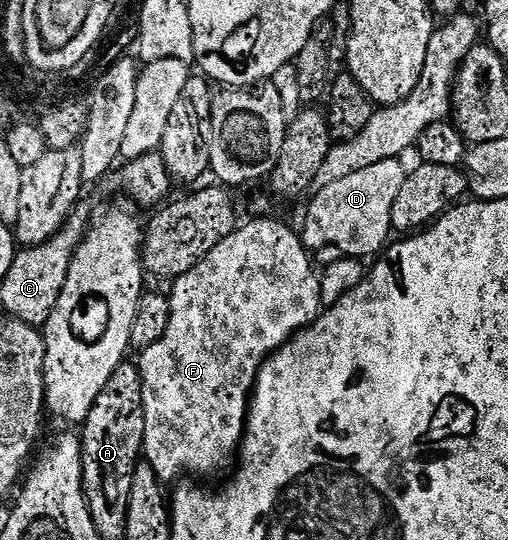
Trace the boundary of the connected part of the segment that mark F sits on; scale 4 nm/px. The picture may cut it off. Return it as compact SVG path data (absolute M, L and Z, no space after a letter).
M253 219L253 220L257 220L257 221L249 221L249 222L247 222L247 223L246 223L246 225L245 225L245 222L244 222L244 224L242 224L242 225L241 225L241 226L240 226L240 227L238 227L238 228L236 228L236 229L234 229L234 230L233 230L233 233L232 233L232 234L231 234L231 235L227 235L227 239L223 239L223 243L219 243L219 247L215 247L215 251L211 251L211 255L207 255L207 256L206 256L206 257L205 257L205 258L204 258L204 259L202 259L202 261L201 261L201 262L199 262L199 263L198 263L198 264L197 264L197 265L196 265L196 266L195 266L195 267L191 267L191 271L187 271L187 272L186 272L186 273L184 273L184 274L183 274L183 275L182 275L182 277L179 277L179 278L176 278L176 280L174 280L174 281L173 281L173 282L172 282L172 285L171 285L171 286L173 286L173 290L171 290L171 291L170 291L170 290L168 290L168 293L167 293L167 296L168 296L168 298L169 298L169 306L170 306L170 307L171 307L171 323L167 323L167 335L163 335L163 339L159 339L159 343L151 343L151 347L147 347L147 348L146 348L146 349L143 349L143 350L140 350L140 353L139 353L139 357L141 357L141 361L140 361L140 360L139 360L139 368L140 368L140 370L141 370L141 382L142 382L142 383L143 383L143 415L144 415L144 416L145 416L145 430L144 430L144 431L143 431L143 439L144 439L144 440L145 440L145 444L144 444L144 446L143 446L143 457L144 457L144 460L145 460L145 461L146 461L146 462L147 462L147 463L148 463L148 464L149 464L149 466L150 466L150 467L152 467L152 469L153 469L153 470L154 470L154 471L155 471L155 475L156 475L156 476L157 476L157 477L158 477L158 479L159 479L159 480L161 480L161 482L163 482L163 483L169 483L169 481L173 481L173 480L174 480L174 481L173 481L173 482L176 482L176 481L177 481L177 480L178 480L178 479L181 479L181 478L177 478L177 479L176 479L176 477L181 477L181 476L183 476L183 475L184 475L184 473L190 473L190 475L191 475L191 476L193 476L193 477L190 477L190 478L193 478L193 479L201 479L201 478L197 478L197 477L213 477L213 476L215 476L215 475L216 475L216 473L217 473L217 472L219 472L219 471L220 471L220 469L225 469L225 468L227 468L227 467L228 467L228 465L229 465L229 464L230 464L230 465L229 465L229 468L230 468L230 466L232 466L232 465L233 465L233 464L234 464L234 461L235 461L235 458L236 458L236 457L237 457L237 456L238 456L238 453L239 453L239 450L240 450L240 447L241 447L241 438L242 438L242 437L244 437L244 436L245 436L245 419L246 419L246 417L248 417L248 416L249 416L249 403L250 403L250 400L251 400L251 394L252 394L252 392L253 392L253 384L254 384L254 383L255 383L255 382L257 382L257 372L259 372L259 371L260 371L260 369L261 369L261 364L262 364L262 363L263 363L263 362L264 362L264 361L265 361L265 359L266 359L266 358L267 358L267 357L270 357L270 356L271 356L271 354L273 354L273 352L275 352L275 351L276 351L276 350L277 350L277 349L279 349L279 348L281 348L281 346L282 346L282 345L286 345L286 344L287 344L287 343L288 343L288 342L289 342L289 341L292 341L292 340L293 340L293 338L294 338L294 337L296 337L296 336L297 336L297 334L298 334L298 333L300 333L300 332L301 332L301 330L302 330L302 329L306 329L306 327L308 327L308 326L309 326L309 325L310 325L310 324L311 324L311 322L313 322L313 321L316 321L316 320L317 320L317 318L318 318L318 317L320 317L320 316L321 316L321 314L322 314L322 312L323 312L323 306L322 306L322 304L321 304L321 279L320 279L320 276L317 276L317 275L315 275L315 269L314 269L314 266L313 266L313 265L312 265L312 264L311 264L311 253L310 253L310 250L308 250L308 249L306 249L306 248L305 248L305 242L304 242L304 241L302 241L302 240L301 240L301 238L300 238L300 236L299 236L299 233L298 233L298 230L297 230L297 229L296 229L296 228L295 228L295 229L294 229L294 230L293 230L293 229L288 229L288 227L287 227L287 226L285 226L285 225L284 225L284 223L283 223L283 222L281 222L281 221L265 221L265 220L269 220L269 219Z

